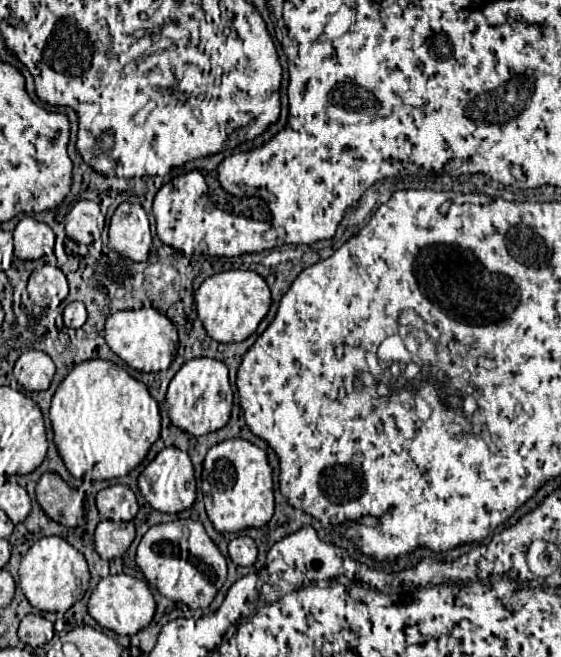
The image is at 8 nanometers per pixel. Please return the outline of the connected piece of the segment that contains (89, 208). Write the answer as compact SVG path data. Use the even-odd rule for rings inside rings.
M80 200L66 216L66 234L82 244L90 244L100 236L98 230L100 208L92 200Z

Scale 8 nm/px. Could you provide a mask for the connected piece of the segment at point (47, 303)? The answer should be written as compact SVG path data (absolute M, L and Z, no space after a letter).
M44 264L38 266L28 280L28 294L34 304L44 308L56 309L68 296L68 282L60 268Z

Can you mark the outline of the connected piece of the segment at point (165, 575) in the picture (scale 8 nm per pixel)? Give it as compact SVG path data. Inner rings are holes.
M174 520L152 526L140 540L136 562L148 584L160 594L190 608L206 608L226 582L226 558L210 540L204 526L194 520Z

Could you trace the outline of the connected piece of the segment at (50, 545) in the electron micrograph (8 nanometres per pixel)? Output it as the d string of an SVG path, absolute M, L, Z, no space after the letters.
M48 536L28 550L20 562L20 588L28 602L44 612L66 612L88 590L90 572L84 556L60 536Z

